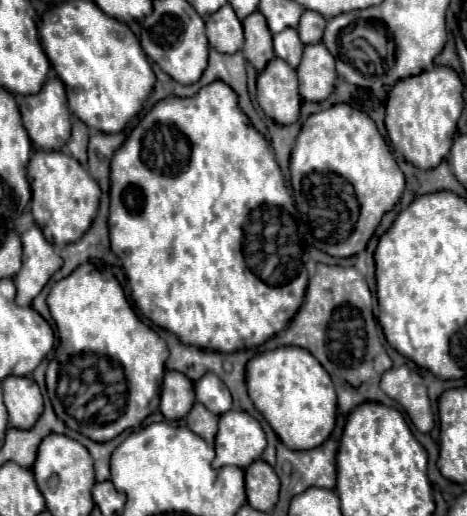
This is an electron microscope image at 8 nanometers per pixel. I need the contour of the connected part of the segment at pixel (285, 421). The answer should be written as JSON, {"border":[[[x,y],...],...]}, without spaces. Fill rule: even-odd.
{"border":[[[278,347],[248,361],[248,395],[264,415],[280,441],[290,449],[314,449],[322,445],[336,425],[336,391],[330,375],[316,357],[298,347]]]}

